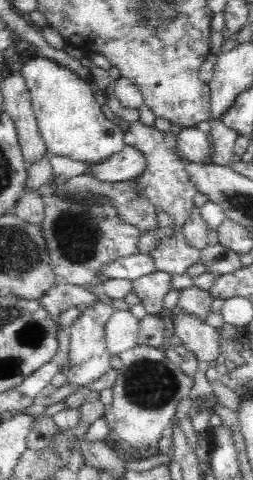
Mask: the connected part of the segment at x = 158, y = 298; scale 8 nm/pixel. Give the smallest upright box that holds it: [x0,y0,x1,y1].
[132,271,172,315]

